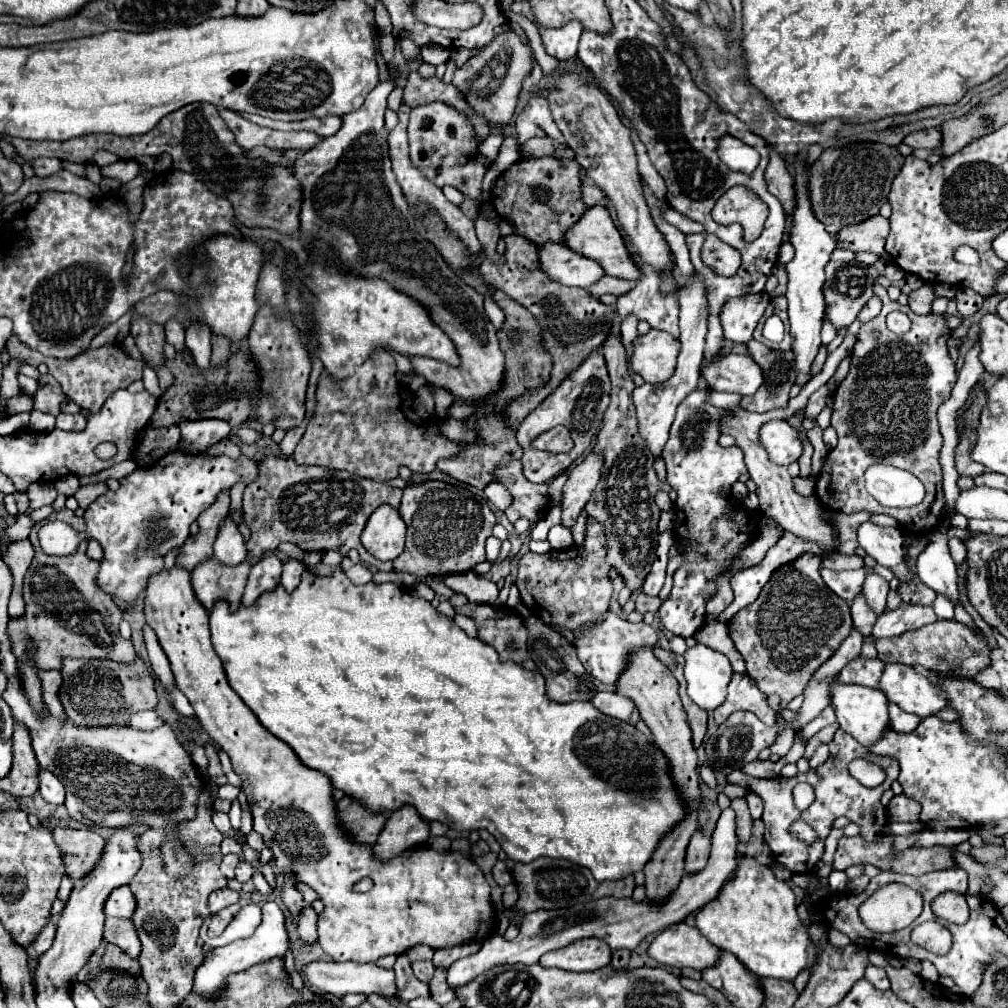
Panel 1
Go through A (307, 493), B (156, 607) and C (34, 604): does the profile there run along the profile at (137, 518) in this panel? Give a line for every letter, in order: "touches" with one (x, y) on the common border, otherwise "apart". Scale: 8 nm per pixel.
A: touches (257, 475)
B: touches (148, 581)
C: touches (101, 588)

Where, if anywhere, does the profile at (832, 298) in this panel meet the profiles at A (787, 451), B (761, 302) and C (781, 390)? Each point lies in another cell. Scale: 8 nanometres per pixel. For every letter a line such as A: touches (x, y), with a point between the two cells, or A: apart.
A: apart
B: apart
C: apart

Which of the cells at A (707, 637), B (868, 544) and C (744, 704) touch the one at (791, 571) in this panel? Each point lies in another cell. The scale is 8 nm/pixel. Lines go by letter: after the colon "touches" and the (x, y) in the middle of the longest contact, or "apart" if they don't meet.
A: touches (736, 648)
B: apart
C: touches (755, 684)

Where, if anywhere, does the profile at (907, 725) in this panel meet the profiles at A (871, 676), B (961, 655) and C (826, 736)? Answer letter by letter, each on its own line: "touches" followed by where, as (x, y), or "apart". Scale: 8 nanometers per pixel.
A: apart
B: apart
C: apart

